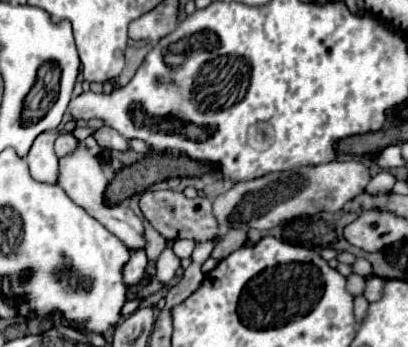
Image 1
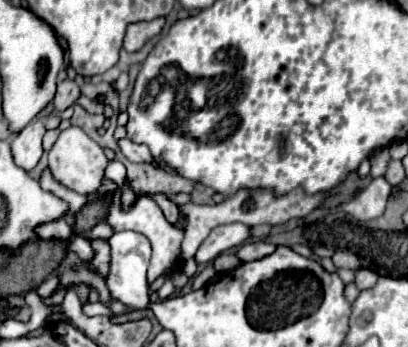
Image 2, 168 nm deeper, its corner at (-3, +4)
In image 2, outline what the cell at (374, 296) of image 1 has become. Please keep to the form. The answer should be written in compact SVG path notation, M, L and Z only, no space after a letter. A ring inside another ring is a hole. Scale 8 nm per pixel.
M368 268L356 270L356 280L354 280L354 284L358 286L358 290L368 290L368 288L372 288L372 286L376 284L376 280L378 280L378 274L376 274L376 272L372 272L372 270L368 270Z

